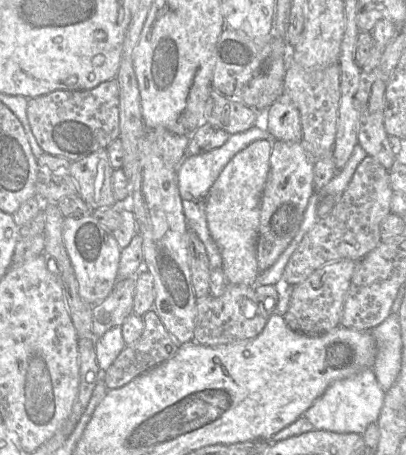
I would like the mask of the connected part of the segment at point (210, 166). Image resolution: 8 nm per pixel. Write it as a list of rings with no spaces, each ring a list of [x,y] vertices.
[[[254,125],[244,132],[230,134],[228,140],[219,148],[199,155],[185,156],[177,167],[178,188],[182,199],[183,212],[187,225],[188,228],[194,231],[198,235],[199,239],[204,243],[211,269],[221,268],[222,257],[207,225],[206,202],[210,188],[224,167],[239,151],[246,148],[252,142],[261,139],[274,141],[272,135],[267,130]]]

